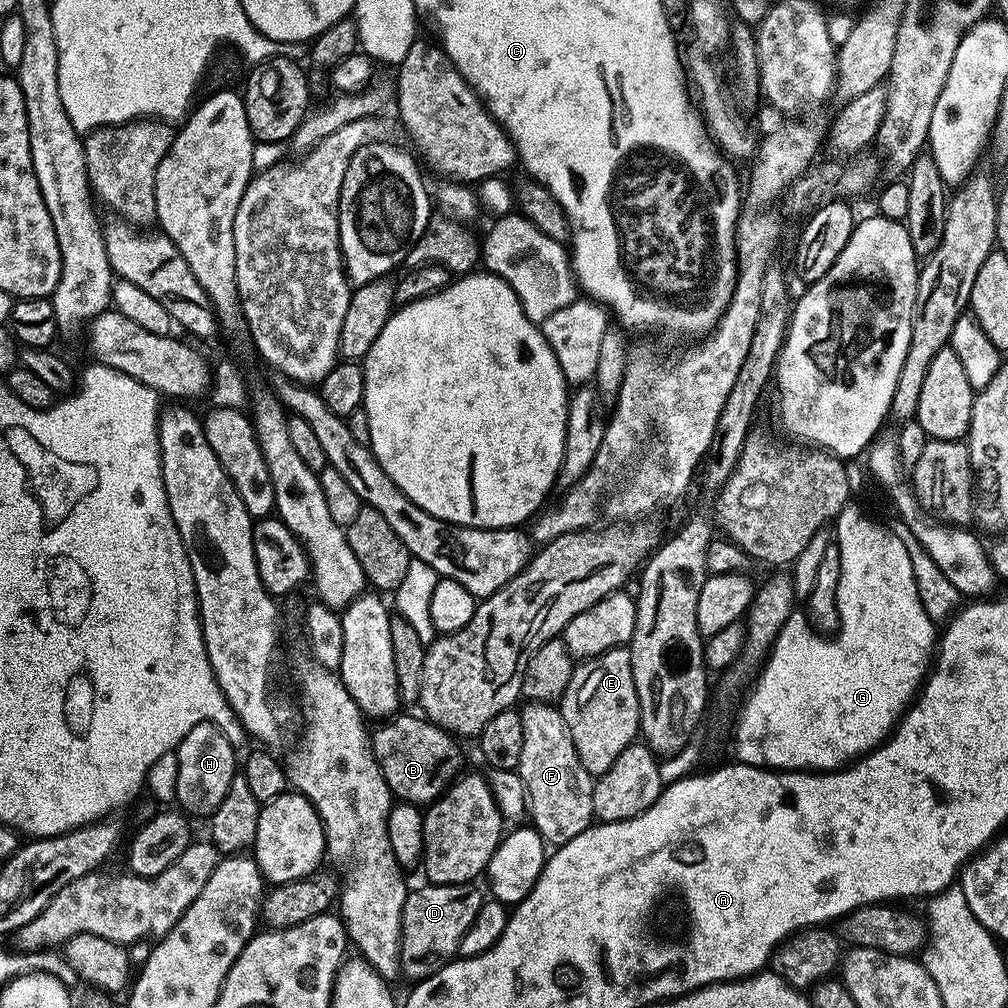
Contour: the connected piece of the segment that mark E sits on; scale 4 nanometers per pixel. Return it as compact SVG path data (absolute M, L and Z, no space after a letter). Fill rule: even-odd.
M627 647L615 648L577 667L558 711L574 738L582 766L594 778L602 777L623 752L641 735L638 689L634 682L631 654Z

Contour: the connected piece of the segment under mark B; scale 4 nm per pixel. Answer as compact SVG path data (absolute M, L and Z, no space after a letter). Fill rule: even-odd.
M403 716L381 723L384 725L377 730L376 736L374 732L370 740L372 755L380 763L393 797L403 798L415 806L431 806L452 788L461 775L460 767L464 760L460 757L459 746L443 727L427 719L415 720L412 716Z

